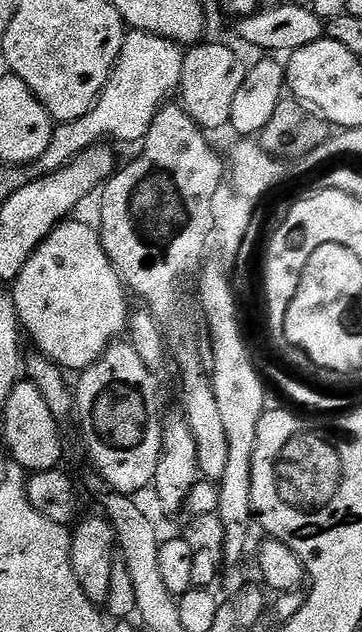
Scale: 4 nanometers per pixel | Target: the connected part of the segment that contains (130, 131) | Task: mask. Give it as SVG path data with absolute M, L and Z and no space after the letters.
M128 30L123 36L123 48L109 81L103 86L103 92L95 100L91 111L85 113L85 117L77 117L77 121L56 126L49 149L39 158L38 170L43 173L58 171L91 147L111 141L107 139L138 144L149 133L149 125L160 107L178 92L184 54L180 44L165 37Z

